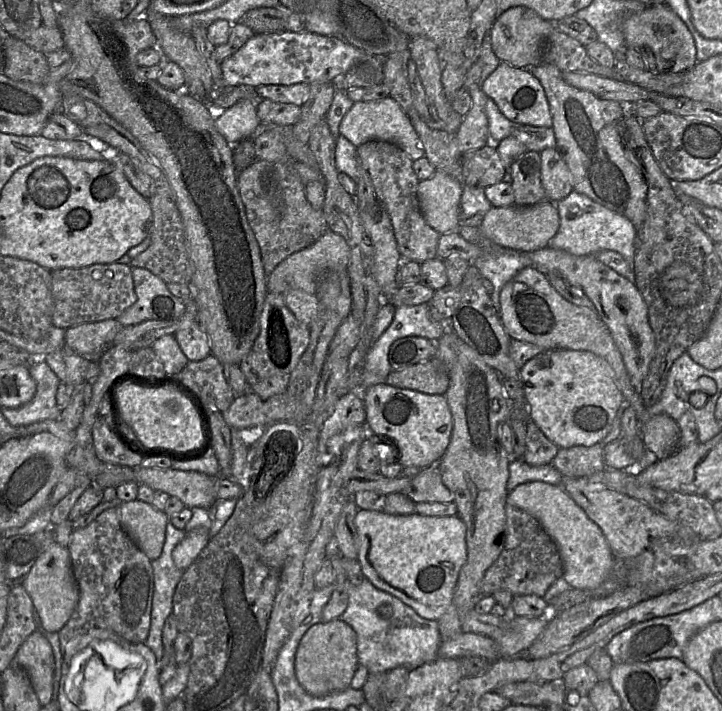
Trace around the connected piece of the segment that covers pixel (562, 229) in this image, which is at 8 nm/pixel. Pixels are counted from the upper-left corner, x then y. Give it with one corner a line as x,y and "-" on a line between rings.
574,189
566,198
555,204
559,212
560,225
548,247
574,255
595,255
602,250
611,250
620,253
633,267
638,229
628,218
611,211

